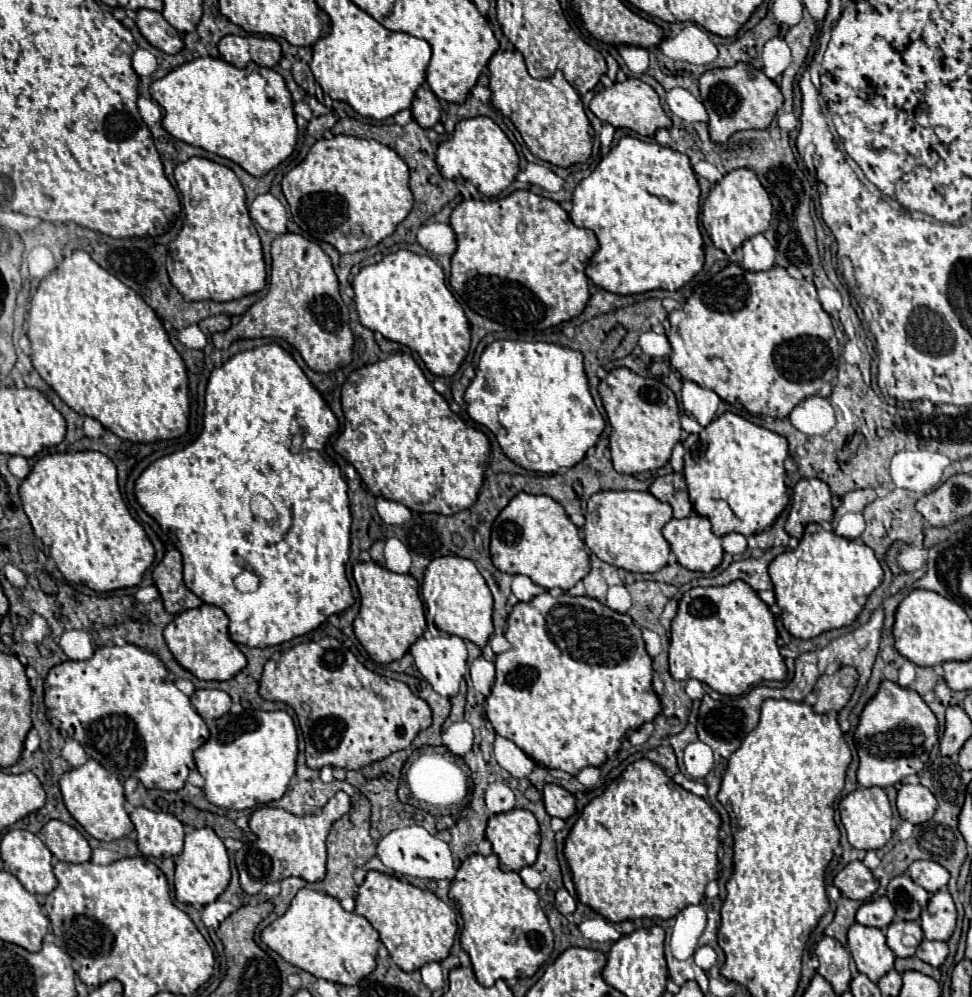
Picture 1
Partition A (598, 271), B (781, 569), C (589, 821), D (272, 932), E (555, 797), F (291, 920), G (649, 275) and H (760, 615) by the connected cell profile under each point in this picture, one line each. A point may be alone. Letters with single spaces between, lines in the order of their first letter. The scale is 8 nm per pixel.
A G
B
C
D F
E
H

